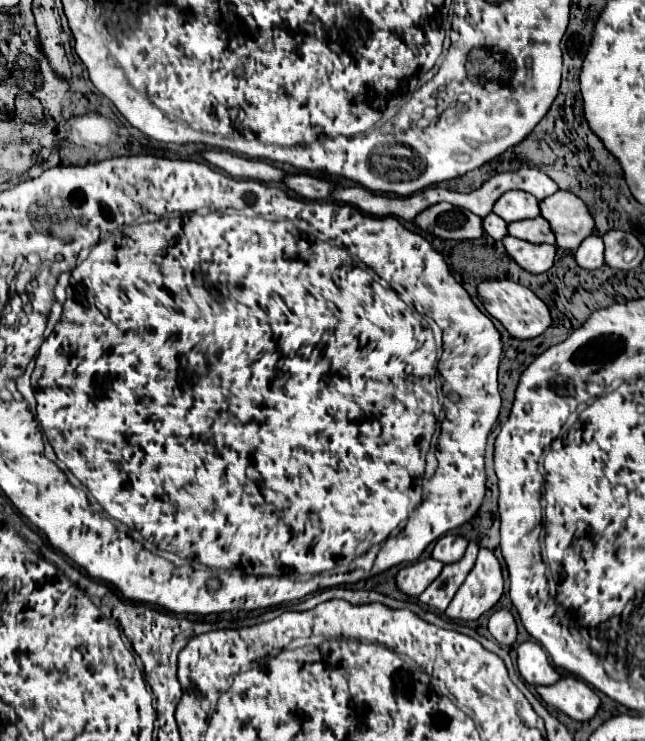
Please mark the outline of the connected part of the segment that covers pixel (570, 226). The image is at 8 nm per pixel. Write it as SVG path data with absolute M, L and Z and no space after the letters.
M558 190L540 202L540 214L548 220L558 248L576 250L594 230L594 218L586 204L572 192Z

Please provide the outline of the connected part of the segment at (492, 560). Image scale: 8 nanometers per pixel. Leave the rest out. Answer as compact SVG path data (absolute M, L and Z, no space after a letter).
M480 548L474 568L444 614L450 620L478 620L500 600L502 584L504 580L498 558L488 548Z

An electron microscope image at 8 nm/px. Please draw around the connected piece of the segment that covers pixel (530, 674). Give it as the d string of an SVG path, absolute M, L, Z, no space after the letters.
M522 642L516 652L518 652L520 676L528 684L538 686L538 684L554 684L560 680L560 674L552 668L552 664L548 662L548 656L540 644Z

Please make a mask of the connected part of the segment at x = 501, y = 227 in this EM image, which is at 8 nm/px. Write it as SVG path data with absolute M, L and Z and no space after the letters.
M490 214L490 216L484 216L482 218L482 228L488 236L492 236L494 240L502 240L508 232L506 232L506 222L496 216L496 214Z

